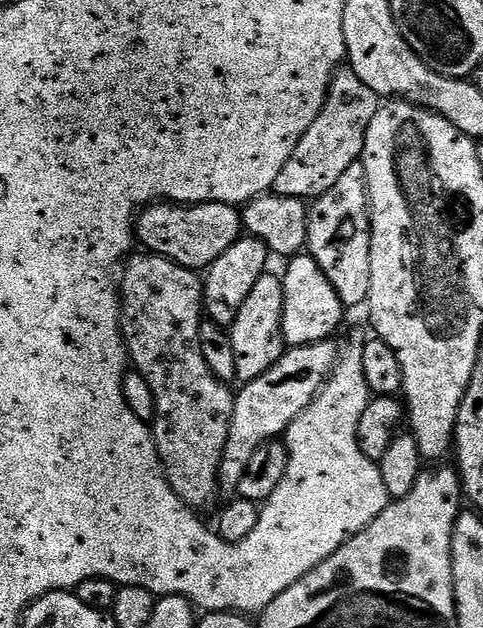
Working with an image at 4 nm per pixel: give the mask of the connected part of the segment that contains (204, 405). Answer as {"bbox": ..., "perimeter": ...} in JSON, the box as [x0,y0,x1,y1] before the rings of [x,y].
{"bbox":[120,251,235,511],"perimeter":[[[138,251],[133,254],[125,262],[122,277],[120,273],[120,328],[122,330],[122,339],[126,342],[126,351],[129,360],[132,362],[133,368],[148,383],[148,387],[154,396],[154,420],[152,422],[152,432],[154,442],[156,443],[156,451],[158,458],[162,460],[162,470],[166,473],[168,483],[172,487],[172,491],[176,491],[176,495],[180,495],[182,504],[189,505],[195,511],[202,511],[205,505],[210,505],[214,501],[214,496],[219,496],[218,472],[220,471],[220,463],[224,455],[224,443],[228,443],[228,427],[232,419],[232,411],[234,410],[235,394],[230,393],[231,386],[225,381],[216,379],[216,375],[212,375],[212,371],[208,367],[208,363],[204,363],[204,355],[200,351],[200,327],[204,320],[203,310],[203,278],[199,276],[195,270],[185,269],[176,263],[172,263],[168,259],[164,259],[155,253],[147,253]]]}

